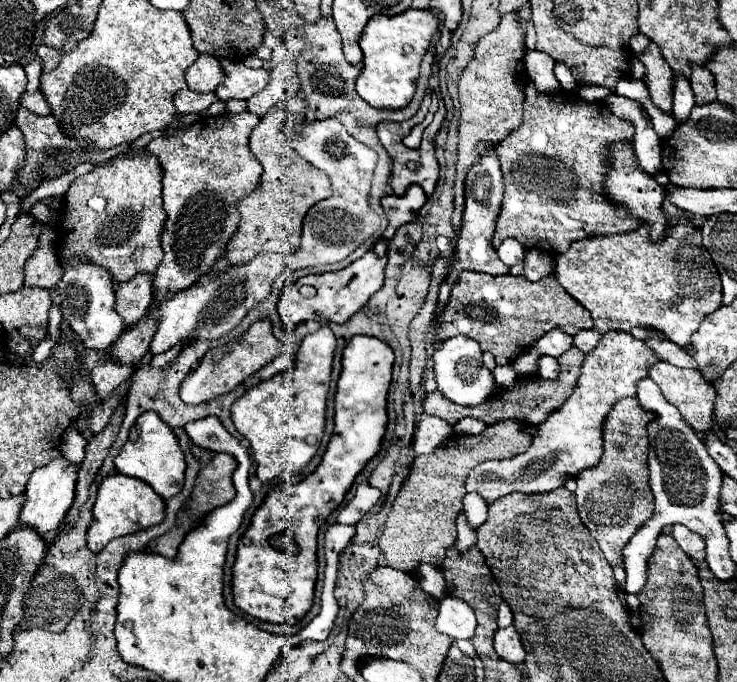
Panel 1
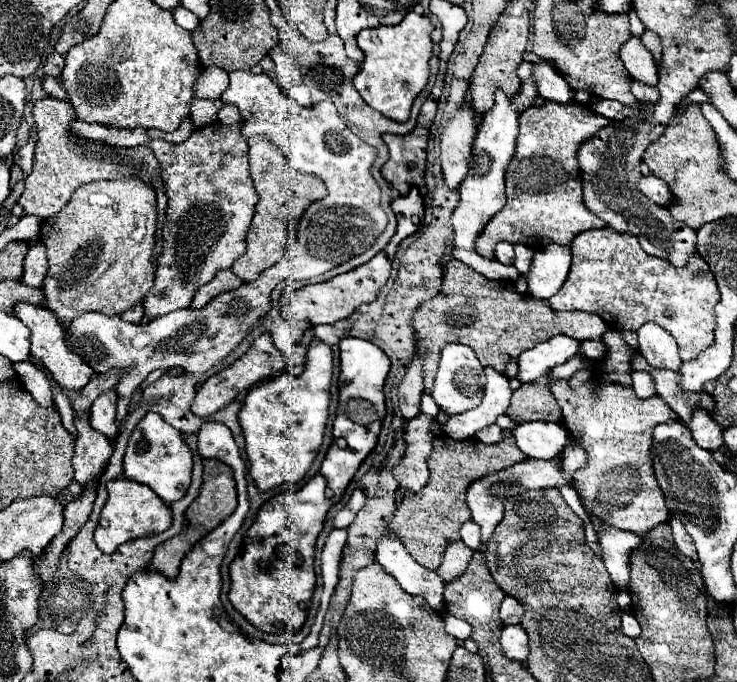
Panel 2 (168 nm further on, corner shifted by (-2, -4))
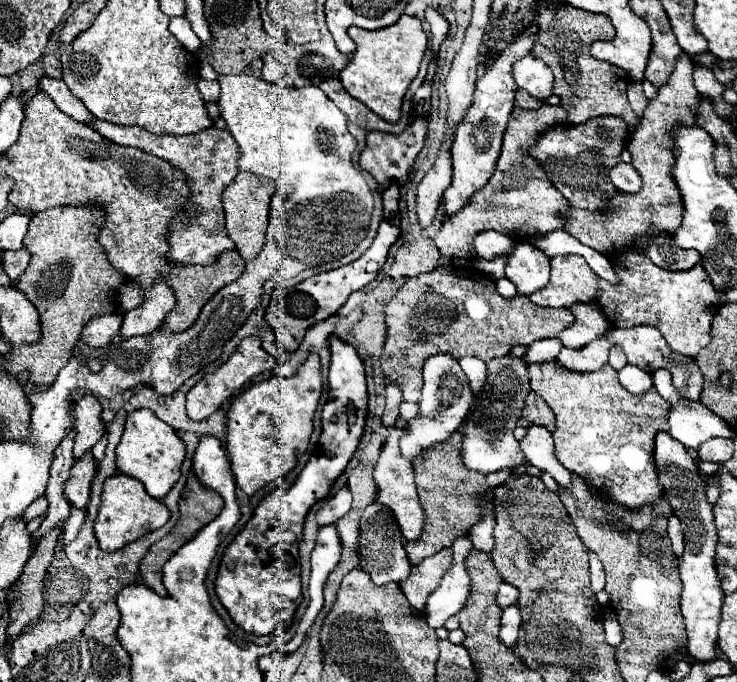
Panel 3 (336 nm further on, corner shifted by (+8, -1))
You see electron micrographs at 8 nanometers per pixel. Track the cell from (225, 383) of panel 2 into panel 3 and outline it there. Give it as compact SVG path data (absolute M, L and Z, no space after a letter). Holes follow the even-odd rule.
M246 337L238 349L230 355L230 359L220 367L216 369L214 373L208 373L204 375L186 395L186 411L188 411L188 417L194 419L194 421L204 421L208 419L214 411L220 409L220 405L234 397L236 393L240 393L240 389L256 375L264 373L264 371L272 371L276 367L276 359L270 357L262 347L260 347L260 339L258 337Z

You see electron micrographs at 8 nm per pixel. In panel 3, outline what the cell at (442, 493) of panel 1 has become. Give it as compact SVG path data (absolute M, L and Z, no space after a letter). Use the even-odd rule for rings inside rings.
M456 431L448 441L432 445L432 449L426 449L426 459L414 463L414 473L416 473L416 489L420 503L426 511L426 525L424 533L420 535L418 541L408 541L406 543L406 553L410 557L410 563L416 565L424 557L436 555L438 551L452 547L452 541L468 535L472 525L476 525L482 519L482 495L488 489L494 489L502 485L512 471L502 469L492 475L480 475L464 469L462 457L460 457L460 439L462 435Z

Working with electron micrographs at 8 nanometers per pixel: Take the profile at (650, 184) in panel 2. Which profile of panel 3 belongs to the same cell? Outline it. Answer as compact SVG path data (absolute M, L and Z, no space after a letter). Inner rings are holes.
M620 163L620 165L614 165L610 171L608 171L608 177L610 181L614 183L614 187L618 191L626 191L626 193L636 193L640 191L640 175L636 173L636 169L628 163Z

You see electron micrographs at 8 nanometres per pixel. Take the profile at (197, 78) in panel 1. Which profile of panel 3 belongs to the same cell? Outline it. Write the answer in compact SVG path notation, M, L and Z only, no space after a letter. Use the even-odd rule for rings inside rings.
M198 79L196 87L198 87L198 91L200 91L200 95L202 95L202 99L206 103L216 103L218 101L218 97L220 97L220 85L218 85L218 81Z

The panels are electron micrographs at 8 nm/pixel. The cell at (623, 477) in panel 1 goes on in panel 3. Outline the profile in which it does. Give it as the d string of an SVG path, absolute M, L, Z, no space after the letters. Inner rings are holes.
M546 361L528 365L528 371L532 391L538 393L556 415L556 431L554 431L556 457L568 471L584 477L592 487L606 493L608 497L612 497L614 501L622 503L628 509L638 509L642 505L660 501L662 489L654 465L654 437L660 431L668 431L668 413L672 407L670 401L662 399L654 387L644 395L632 395L620 385L618 373L610 365L604 365L602 369L592 373L582 373L566 369L556 361Z

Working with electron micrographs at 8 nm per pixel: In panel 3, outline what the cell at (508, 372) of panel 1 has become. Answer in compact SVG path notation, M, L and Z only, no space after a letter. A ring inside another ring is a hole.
M496 357L488 363L486 369L488 377L482 387L482 391L474 397L474 403L470 407L468 417L464 419L462 429L462 461L466 469L476 473L496 473L502 469L518 469L526 467L526 473L540 475L538 467L532 467L532 463L524 457L520 451L520 443L514 439L514 429L518 419L522 417L526 395L530 393L530 379L528 379L528 367L520 357Z

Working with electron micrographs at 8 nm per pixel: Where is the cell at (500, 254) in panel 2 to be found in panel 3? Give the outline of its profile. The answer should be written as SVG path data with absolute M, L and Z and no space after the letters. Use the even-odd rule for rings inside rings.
M482 231L474 239L476 255L488 261L508 255L514 247L516 247L516 241L512 241L510 237L504 237L504 233L498 233L498 231Z

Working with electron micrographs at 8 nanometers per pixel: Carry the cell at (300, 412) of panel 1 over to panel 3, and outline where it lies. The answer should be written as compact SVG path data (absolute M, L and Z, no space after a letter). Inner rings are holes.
M316 353L298 369L290 379L272 375L234 397L228 409L226 425L226 451L230 471L236 485L246 493L254 495L258 489L274 479L285 477L296 465L298 457L306 451L312 435L312 417L322 393L320 359Z

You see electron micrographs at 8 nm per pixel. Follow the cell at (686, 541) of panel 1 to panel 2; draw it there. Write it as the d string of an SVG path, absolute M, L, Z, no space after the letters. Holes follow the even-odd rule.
M670 518L668 524L670 524L670 528L672 528L672 536L674 536L674 542L676 542L678 550L680 550L684 556L688 556L692 562L696 562L696 560L698 560L696 548L694 548L694 544L692 544L690 534L688 534L686 528L682 526L682 522L680 522L678 518Z

